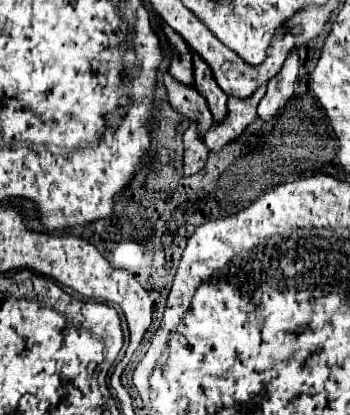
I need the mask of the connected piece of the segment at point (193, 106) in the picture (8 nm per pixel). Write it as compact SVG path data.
M168 73L164 75L164 85L172 109L176 109L180 115L194 121L198 125L198 137L204 139L204 133L212 127L212 115L208 113L208 103L204 101L204 97L200 97L196 89L188 89L186 85L180 85Z

